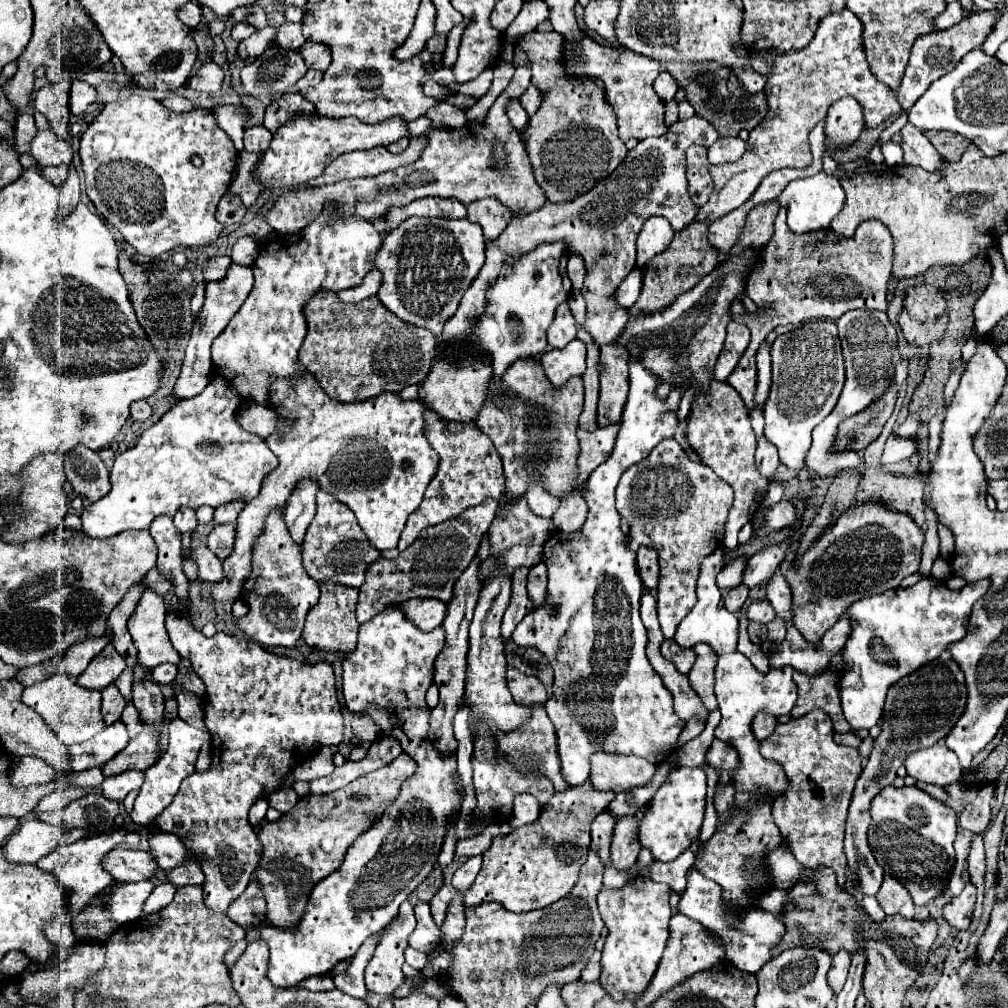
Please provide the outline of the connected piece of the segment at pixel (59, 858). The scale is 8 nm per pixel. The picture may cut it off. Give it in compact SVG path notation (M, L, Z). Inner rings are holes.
M113 829L109 833L99 833L97 837L87 837L87 839L81 839L81 841L75 841L71 845L59 845L55 847L49 855L45 855L37 867L55 875L57 881L61 881L61 885L65 887L65 891L69 891L69 907L79 911L81 905L85 905L85 901L91 899L91 895L97 895L101 889L105 889L109 883L113 883L113 875L109 875L105 869L103 869L103 859L105 855L115 849L119 843L133 843L133 841L139 841L139 835L137 833L129 833L125 829Z

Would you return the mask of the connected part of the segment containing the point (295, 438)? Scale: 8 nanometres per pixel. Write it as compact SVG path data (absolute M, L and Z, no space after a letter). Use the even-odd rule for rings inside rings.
M303 373L297 379L271 379L273 391L269 405L283 417L283 425L267 437L269 449L277 455L279 465L275 471L269 473L265 479L265 487L261 487L261 495L247 503L237 519L237 537L235 537L235 551L231 559L223 561L225 579L215 583L211 595L215 601L235 601L241 593L241 583L251 573L251 553L253 541L261 535L261 527L265 523L265 515L273 511L273 507L285 507L285 499L289 499L289 491L293 491L293 483L301 477L317 477L321 489L333 493L341 503L345 503L357 517L359 525L363 527L369 541L385 551L395 549L399 543L399 535L407 523L407 517L421 505L425 487L433 479L433 471L437 471L437 453L429 447L429 441L423 435L425 419L423 411L427 409L421 401L403 401L399 393L379 395L377 399L367 399L365 403L337 403L329 399L321 387L317 387L317 379L313 375ZM403 459L411 461L409 469L403 469Z

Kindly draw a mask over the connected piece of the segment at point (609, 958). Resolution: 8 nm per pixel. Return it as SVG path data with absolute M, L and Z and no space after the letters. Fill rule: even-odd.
M637 875L619 891L609 891L603 887L597 903L599 913L609 929L601 959L603 987L607 987L613 999L621 999L623 993L643 993L653 977L653 971L657 969L657 963L661 961L665 941L669 937L667 925L673 915L669 907L669 887Z

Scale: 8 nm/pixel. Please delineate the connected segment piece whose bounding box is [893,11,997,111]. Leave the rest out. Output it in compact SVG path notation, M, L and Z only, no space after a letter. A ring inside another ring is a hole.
M997 11L971 13L961 23L957 23L957 27L951 27L951 29L945 29L945 31L937 31L933 35L923 35L921 39L917 39L917 43L913 45L905 75L903 75L901 83L899 83L899 87L893 89L893 95L897 97L897 101L899 101L903 111L909 111L913 107L913 103L925 93L929 83L933 83L941 75L953 71L953 67L959 63L959 59L963 55L967 55L969 51L973 51L973 47L979 47L985 41L985 37L989 35L989 31L995 25L995 15L997 15Z

